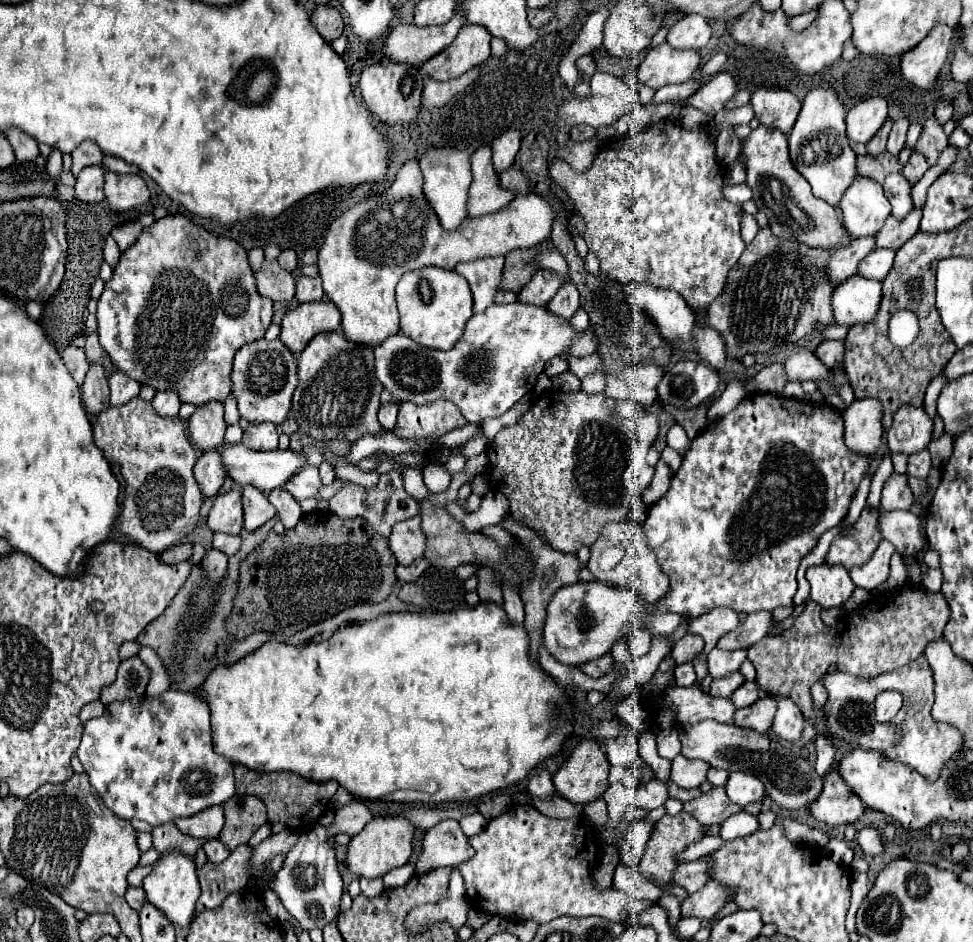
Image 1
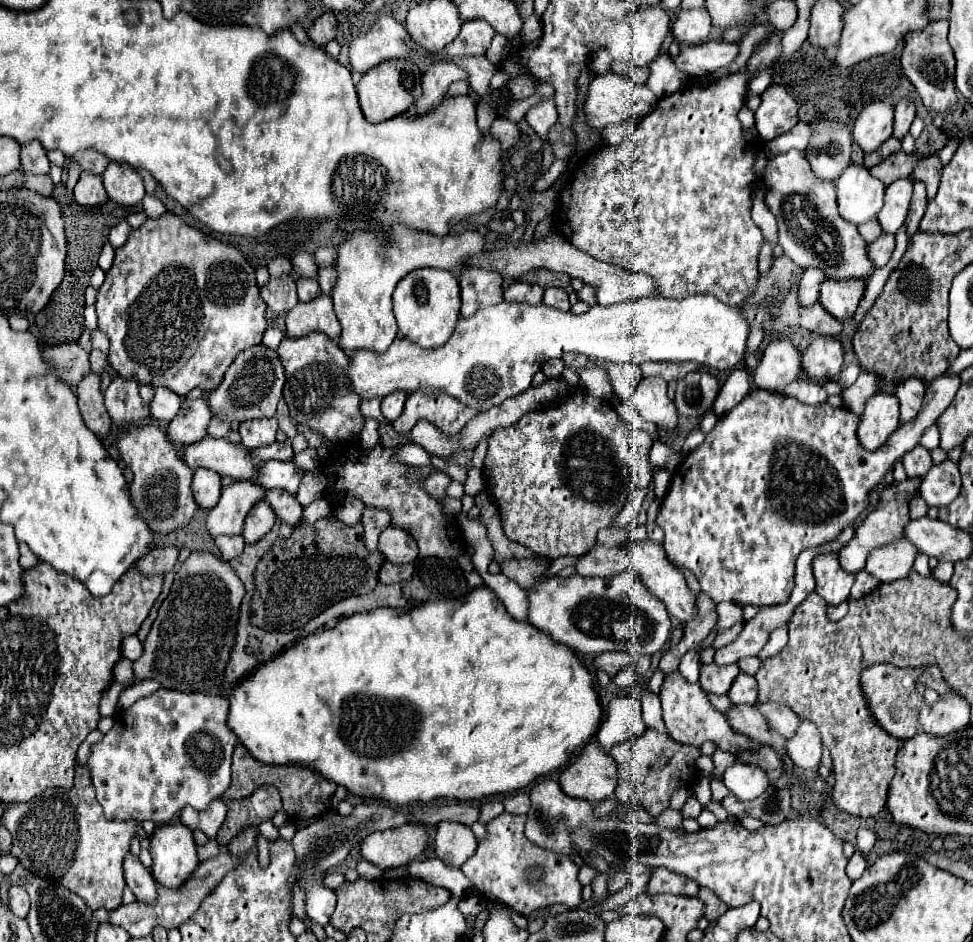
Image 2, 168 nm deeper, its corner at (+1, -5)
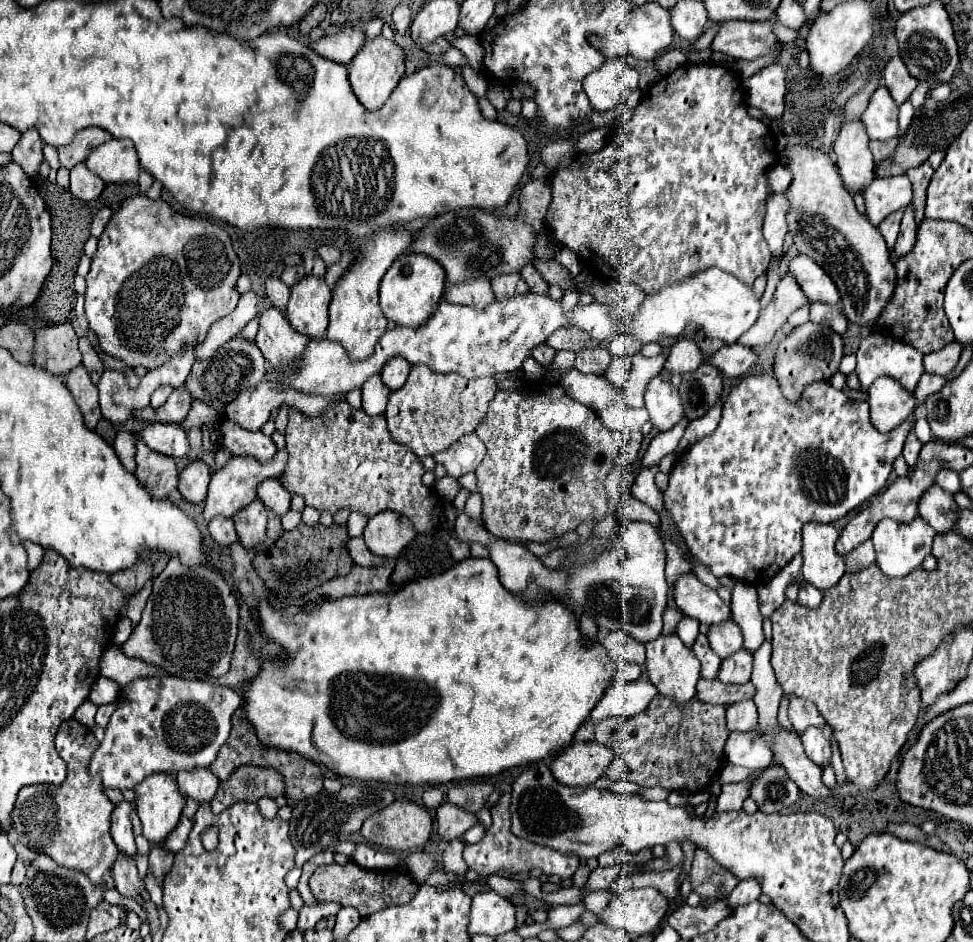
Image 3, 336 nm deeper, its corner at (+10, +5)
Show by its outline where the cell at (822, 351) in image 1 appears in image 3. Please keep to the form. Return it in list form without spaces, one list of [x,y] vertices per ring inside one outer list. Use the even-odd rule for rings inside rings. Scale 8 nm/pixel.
[[[807,321],[795,329],[779,343],[775,349],[775,379],[783,391],[783,395],[795,403],[797,397],[801,397],[803,387],[817,381],[829,381],[833,373],[839,371],[839,363],[845,357],[845,345],[839,333],[833,333],[831,327]]]

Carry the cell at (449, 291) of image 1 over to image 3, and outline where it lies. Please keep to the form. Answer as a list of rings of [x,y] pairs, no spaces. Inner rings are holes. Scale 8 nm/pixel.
[[[403,253],[395,259],[395,263],[381,279],[379,305],[389,321],[407,327],[419,327],[429,319],[433,309],[441,301],[443,289],[445,289],[445,269],[435,259],[429,259],[427,255],[421,253]]]

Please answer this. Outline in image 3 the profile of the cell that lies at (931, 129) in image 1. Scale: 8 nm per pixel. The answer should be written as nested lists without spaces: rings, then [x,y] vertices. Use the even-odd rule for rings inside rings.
[[[927,161],[921,167],[907,171],[907,177],[909,177],[911,185],[913,185],[913,209],[915,209],[915,221],[917,221],[917,225],[923,221],[925,191],[927,191],[927,185],[931,181],[931,175],[933,175],[933,169],[931,169],[931,165]]]

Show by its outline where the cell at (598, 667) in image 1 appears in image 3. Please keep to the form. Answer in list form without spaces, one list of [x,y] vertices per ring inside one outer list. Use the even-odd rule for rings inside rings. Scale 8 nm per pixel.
[[[627,631],[609,633],[601,643],[607,649],[607,655],[611,655],[611,659],[645,665],[645,645],[635,641]]]

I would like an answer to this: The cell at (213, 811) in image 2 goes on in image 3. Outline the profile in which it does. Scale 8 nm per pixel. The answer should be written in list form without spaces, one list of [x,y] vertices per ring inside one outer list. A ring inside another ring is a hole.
[[[211,769],[181,771],[181,775],[177,775],[177,785],[185,797],[193,797],[195,801],[203,803],[213,799],[219,779],[211,773]]]

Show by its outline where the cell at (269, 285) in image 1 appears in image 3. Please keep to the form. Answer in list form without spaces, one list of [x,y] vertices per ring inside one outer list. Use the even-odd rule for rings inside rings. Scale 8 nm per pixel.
[[[269,277],[269,281],[267,281],[267,295],[269,295],[273,307],[277,307],[279,311],[285,313],[285,307],[287,307],[289,295],[291,295],[291,289],[281,279]]]

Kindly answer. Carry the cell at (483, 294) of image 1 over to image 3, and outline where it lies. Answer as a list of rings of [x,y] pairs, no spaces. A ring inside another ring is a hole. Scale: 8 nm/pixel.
[[[477,279],[473,283],[461,283],[461,285],[447,283],[445,299],[449,303],[469,305],[469,307],[477,307],[477,309],[485,309],[489,303],[495,301],[489,279]]]

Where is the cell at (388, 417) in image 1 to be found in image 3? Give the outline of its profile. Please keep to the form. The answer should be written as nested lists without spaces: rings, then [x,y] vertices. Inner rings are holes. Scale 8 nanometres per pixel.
[[[401,355],[389,359],[389,363],[385,363],[383,371],[381,371],[381,377],[383,377],[383,383],[395,391],[397,387],[401,387],[405,381],[407,381],[407,375],[409,375],[411,367],[409,363],[405,363],[405,359],[401,359]]]

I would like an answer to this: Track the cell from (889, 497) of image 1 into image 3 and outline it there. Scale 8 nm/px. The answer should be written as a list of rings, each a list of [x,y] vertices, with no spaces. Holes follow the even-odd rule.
[[[937,485],[931,487],[919,501],[919,517],[939,533],[951,531],[957,521],[957,503],[953,499],[953,493]]]

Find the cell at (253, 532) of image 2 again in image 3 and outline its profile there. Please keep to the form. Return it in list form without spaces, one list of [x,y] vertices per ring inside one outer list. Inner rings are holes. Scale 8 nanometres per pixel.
[[[259,499],[241,509],[233,521],[243,547],[255,549],[267,539],[267,507]]]

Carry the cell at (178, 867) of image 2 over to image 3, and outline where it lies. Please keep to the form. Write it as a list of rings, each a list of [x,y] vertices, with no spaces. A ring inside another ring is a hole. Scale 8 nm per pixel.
[[[149,775],[135,789],[135,811],[143,823],[143,835],[151,845],[161,845],[179,823],[185,797],[177,791],[175,775]]]

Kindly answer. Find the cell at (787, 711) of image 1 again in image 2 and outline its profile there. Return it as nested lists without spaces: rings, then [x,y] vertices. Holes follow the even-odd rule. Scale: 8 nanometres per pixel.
[[[800,719],[798,733],[794,733],[794,737],[788,739],[786,749],[796,767],[800,767],[800,769],[818,767],[820,755],[822,755],[822,741],[820,741],[820,735],[818,735],[814,723]]]

